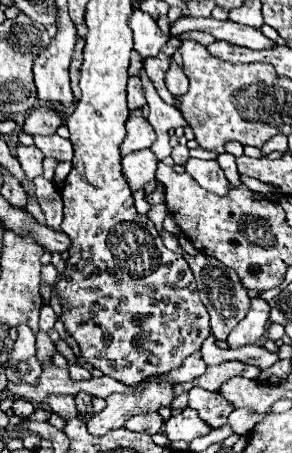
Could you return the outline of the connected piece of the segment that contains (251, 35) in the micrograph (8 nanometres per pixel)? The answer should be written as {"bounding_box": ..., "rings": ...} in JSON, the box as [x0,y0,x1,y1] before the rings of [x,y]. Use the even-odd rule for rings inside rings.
{"bounding_box":[169,16,275,50],"rings":[[[181,16],[177,22],[171,24],[169,34],[179,36],[179,34],[185,34],[185,32],[193,32],[193,30],[209,32],[217,40],[223,40],[223,42],[229,42],[229,44],[235,44],[235,46],[245,46],[245,48],[251,48],[251,50],[263,50],[263,48],[273,48],[275,46],[257,28],[247,28],[247,26],[235,24],[231,20],[219,22],[215,18],[187,18],[187,16]]]}

